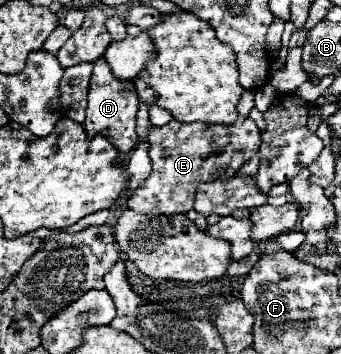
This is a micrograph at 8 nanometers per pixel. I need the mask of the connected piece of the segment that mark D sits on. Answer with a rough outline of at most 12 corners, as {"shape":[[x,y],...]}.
{"shape":[[96,59],[86,121],[90,139],[104,135],[118,163],[138,145],[138,97]]}

